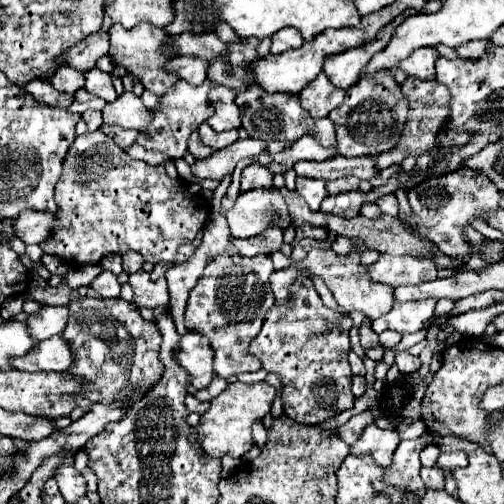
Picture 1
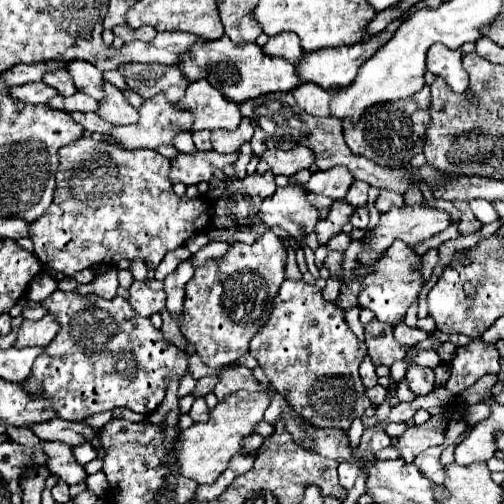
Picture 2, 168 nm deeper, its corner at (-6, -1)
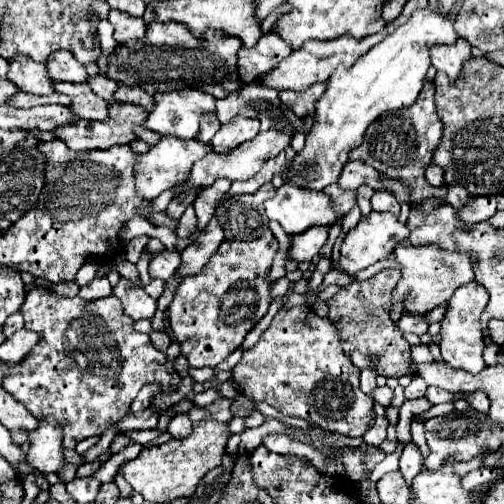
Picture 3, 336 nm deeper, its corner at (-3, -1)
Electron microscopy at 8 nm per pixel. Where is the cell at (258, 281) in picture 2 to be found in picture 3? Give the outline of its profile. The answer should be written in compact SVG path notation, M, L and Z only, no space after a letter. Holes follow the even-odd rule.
M264 231L260 239L256 241L224 241L218 251L212 255L212 259L202 267L202 271L196 277L186 277L168 307L170 313L170 325L174 331L174 337L180 341L182 355L186 355L190 367L216 367L222 363L232 351L240 347L248 331L268 313L270 307L270 267L272 257L278 251L278 241L272 235L272 231Z

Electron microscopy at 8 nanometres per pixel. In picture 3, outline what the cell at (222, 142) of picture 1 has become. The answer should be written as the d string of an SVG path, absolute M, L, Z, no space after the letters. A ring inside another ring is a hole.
M238 115L230 123L224 123L210 141L214 153L228 153L234 147L238 147L240 143L254 139L258 135L258 127L260 127L260 123L256 123L256 121L258 119L248 119L248 117Z

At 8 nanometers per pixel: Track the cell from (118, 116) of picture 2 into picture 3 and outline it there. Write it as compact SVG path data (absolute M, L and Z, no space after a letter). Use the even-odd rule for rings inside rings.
M54 83L58 93L64 93L72 99L70 109L88 121L100 121L108 117L108 103L98 97L88 83Z

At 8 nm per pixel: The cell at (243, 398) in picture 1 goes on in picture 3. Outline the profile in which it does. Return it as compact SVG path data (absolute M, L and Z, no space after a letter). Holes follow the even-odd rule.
M208 417L194 423L194 431L190 437L168 439L166 443L146 447L140 451L136 459L124 461L120 471L124 473L124 479L132 485L132 489L140 493L146 501L168 503L176 497L192 495L192 491L196 491L198 483L206 477L206 473L222 465L228 439L230 439L230 421L218 421Z

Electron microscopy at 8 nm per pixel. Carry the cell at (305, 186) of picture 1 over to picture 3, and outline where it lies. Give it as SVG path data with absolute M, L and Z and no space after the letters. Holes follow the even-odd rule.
M348 161L344 165L344 171L340 173L338 185L342 189L358 189L360 185L370 185L374 191L384 191L384 185L380 183L380 171L376 171L374 167L360 163L360 161Z

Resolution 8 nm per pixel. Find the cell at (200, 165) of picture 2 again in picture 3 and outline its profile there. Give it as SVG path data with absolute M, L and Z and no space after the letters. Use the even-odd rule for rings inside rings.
M162 137L160 143L154 145L148 153L138 155L138 165L136 165L136 189L138 189L138 193L144 199L154 199L162 191L186 183L192 165L210 151L212 151L210 145L202 145L196 139L182 141L182 139L176 139L176 137Z

